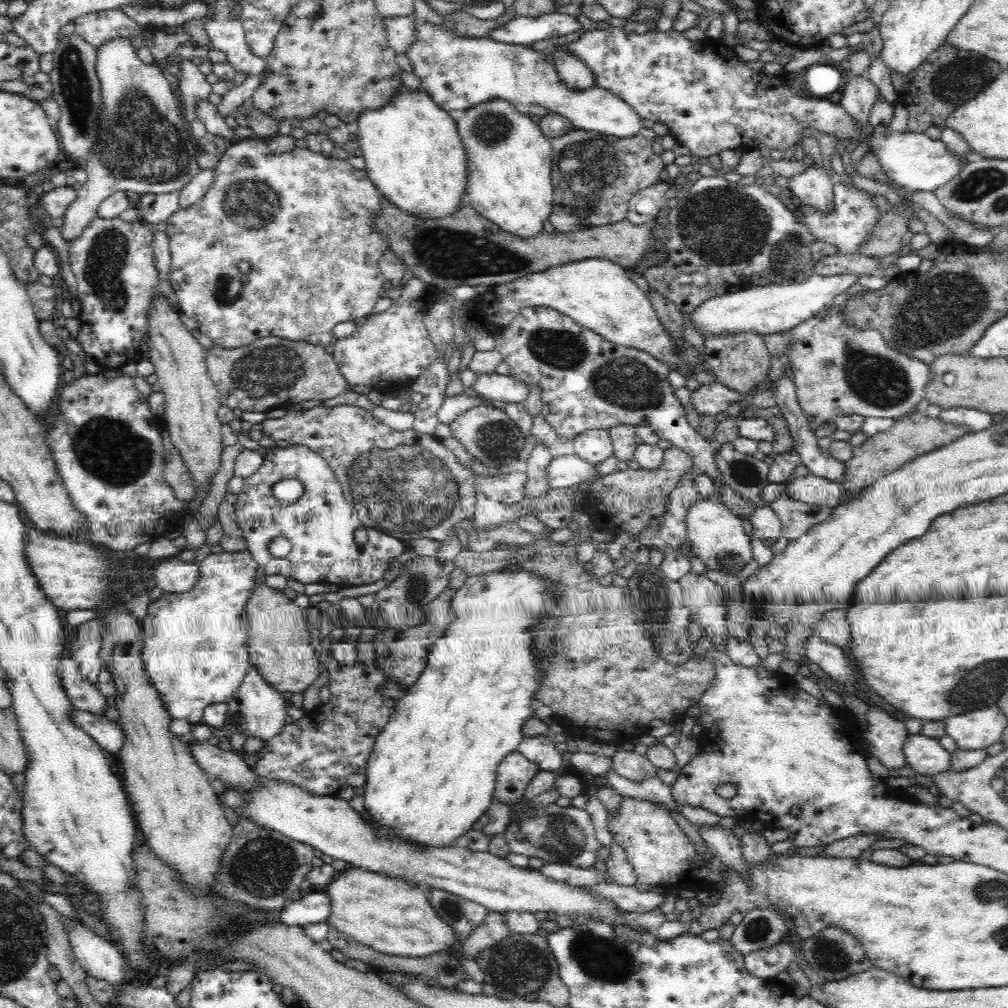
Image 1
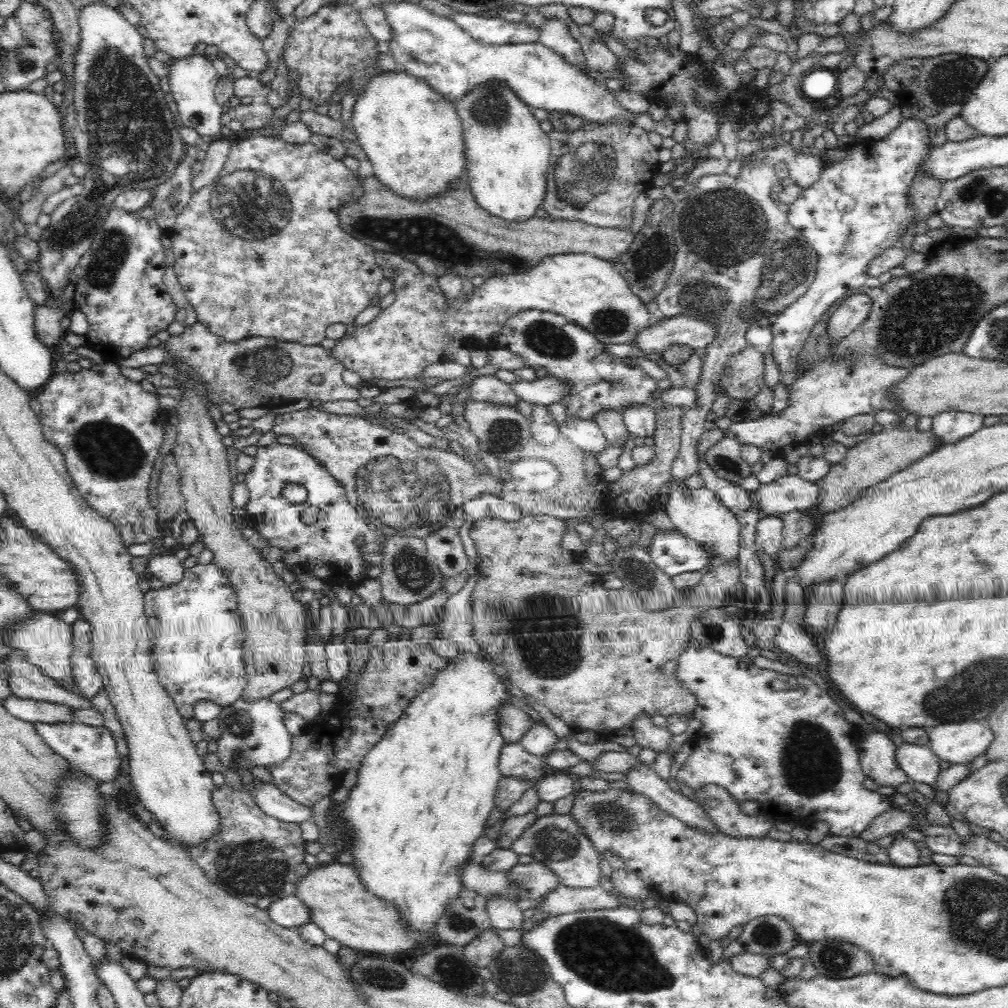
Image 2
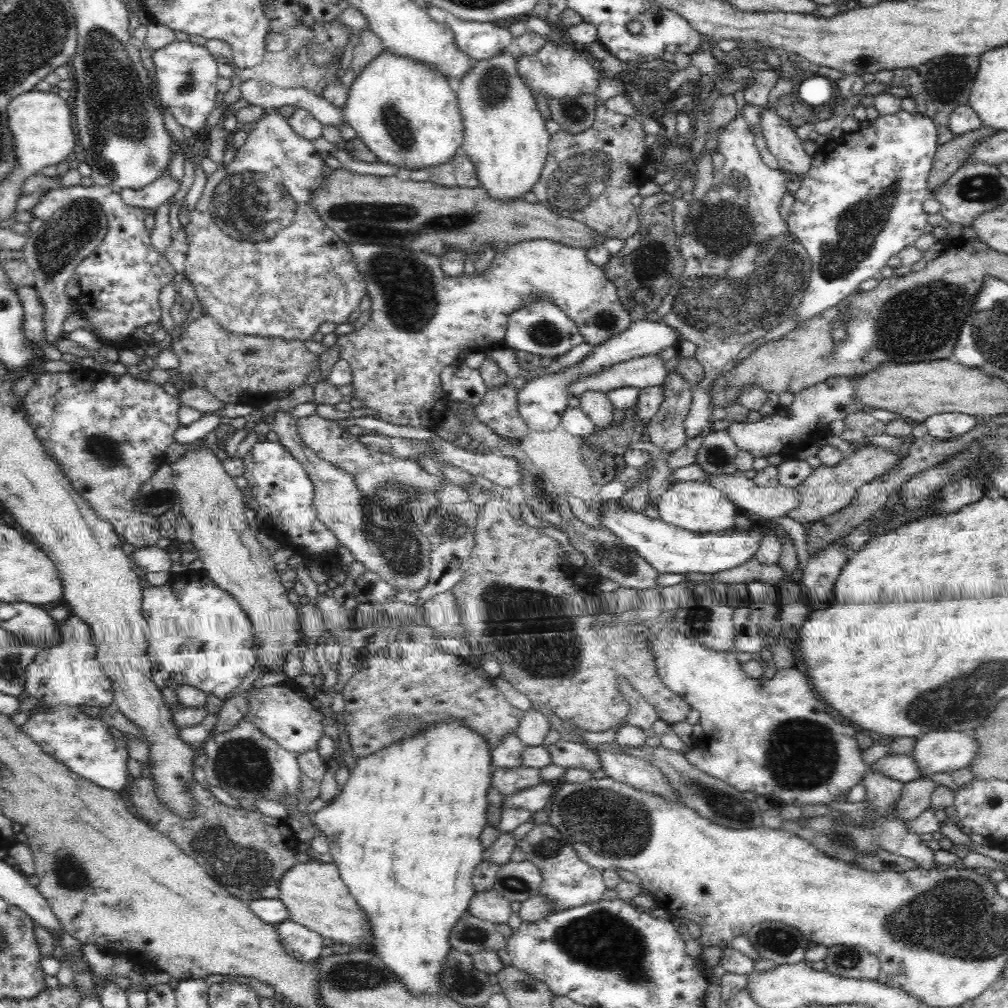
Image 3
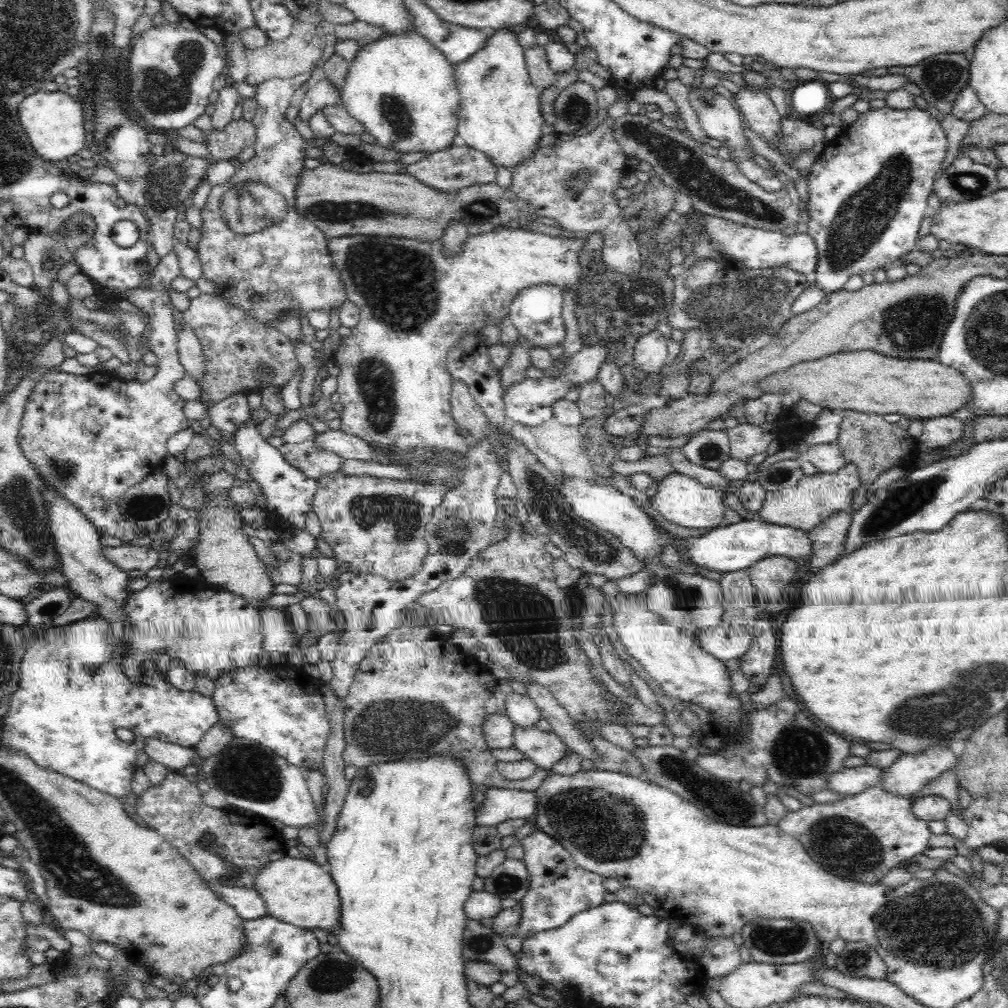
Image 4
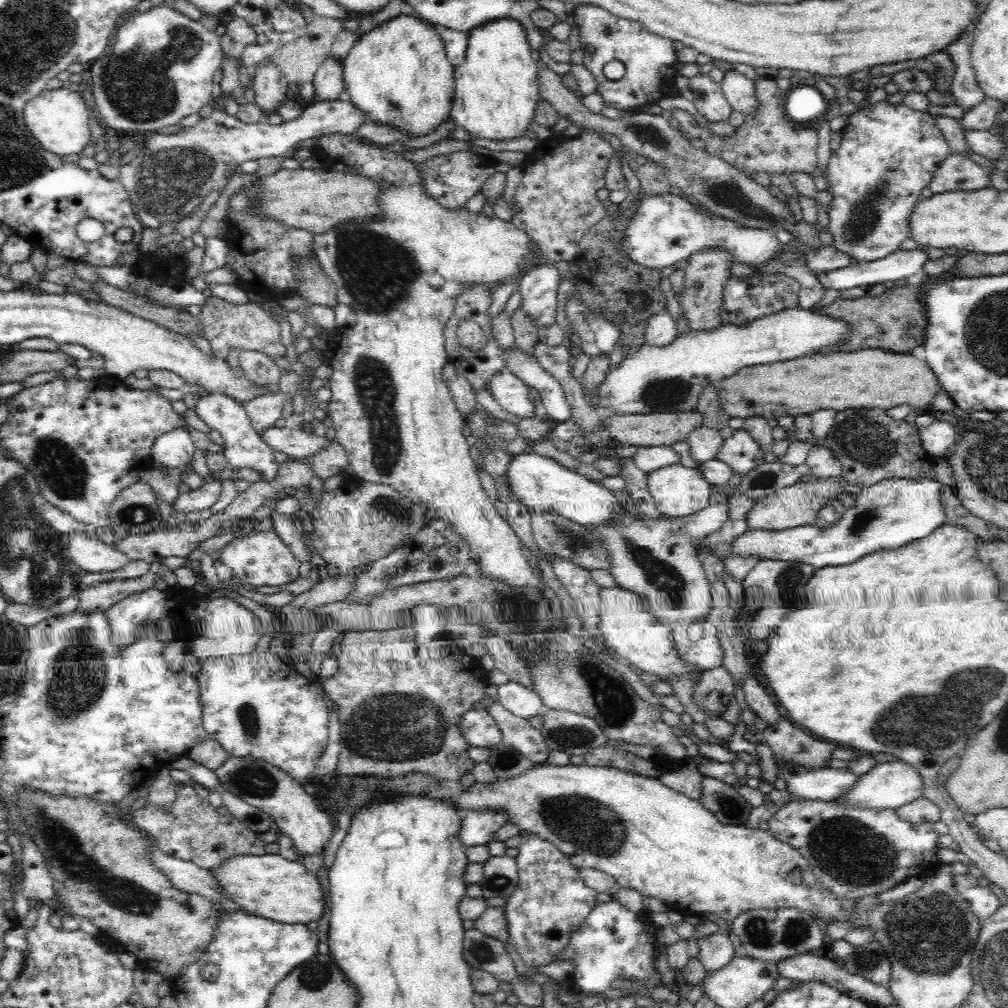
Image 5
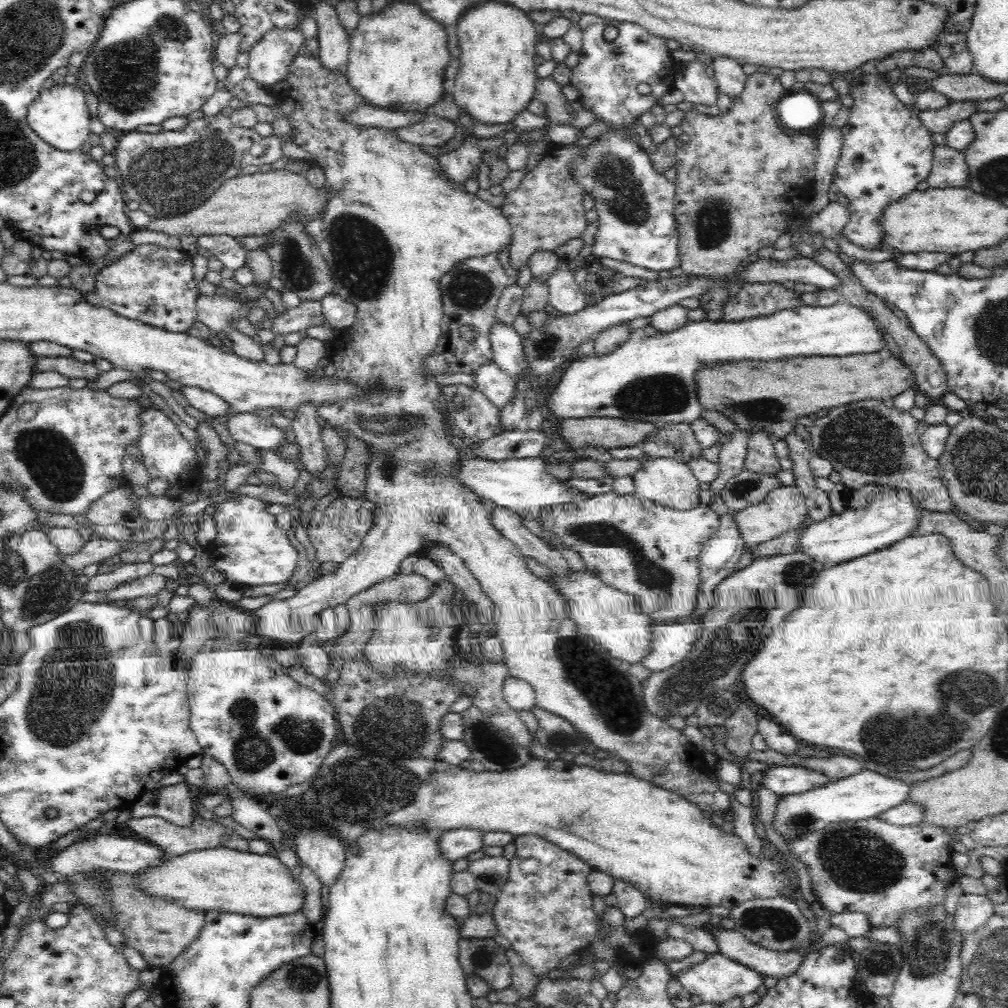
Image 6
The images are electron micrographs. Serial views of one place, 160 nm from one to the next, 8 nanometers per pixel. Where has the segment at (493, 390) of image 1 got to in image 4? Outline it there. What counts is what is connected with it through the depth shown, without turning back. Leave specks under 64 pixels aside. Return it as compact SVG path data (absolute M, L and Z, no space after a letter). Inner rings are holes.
M649 332L636 341L634 363L644 373L654 373L665 366L668 354L668 338L660 332Z

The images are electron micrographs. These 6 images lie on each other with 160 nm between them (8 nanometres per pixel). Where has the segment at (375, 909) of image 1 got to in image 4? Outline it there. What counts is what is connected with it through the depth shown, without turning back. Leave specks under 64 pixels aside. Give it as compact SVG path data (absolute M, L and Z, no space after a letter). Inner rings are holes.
M284 857L260 868L252 890L266 905L266 914L276 920L300 928L320 928L326 932L336 931L340 925L340 897L336 883L327 872L314 861L305 857Z

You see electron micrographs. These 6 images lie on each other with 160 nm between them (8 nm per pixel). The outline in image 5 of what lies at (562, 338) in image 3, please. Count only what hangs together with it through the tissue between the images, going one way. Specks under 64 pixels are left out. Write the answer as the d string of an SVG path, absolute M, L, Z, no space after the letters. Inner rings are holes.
M554 263L534 266L526 272L520 283L522 309L531 316L534 326L548 326L555 322L557 296L561 281Z

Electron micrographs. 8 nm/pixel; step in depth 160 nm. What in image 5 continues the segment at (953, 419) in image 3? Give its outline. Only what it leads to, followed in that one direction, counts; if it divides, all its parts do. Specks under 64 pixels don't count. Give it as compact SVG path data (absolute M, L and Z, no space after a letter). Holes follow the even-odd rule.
M934 419L927 427L919 429L923 449L934 458L944 458L954 445L954 426L947 421Z

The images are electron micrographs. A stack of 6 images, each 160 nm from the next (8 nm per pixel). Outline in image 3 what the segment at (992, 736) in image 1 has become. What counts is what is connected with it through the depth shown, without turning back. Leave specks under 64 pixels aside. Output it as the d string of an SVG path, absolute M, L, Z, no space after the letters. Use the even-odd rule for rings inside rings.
M930 732L920 737L913 749L912 759L916 760L921 779L940 773L951 774L967 768L975 758L979 744L972 732Z

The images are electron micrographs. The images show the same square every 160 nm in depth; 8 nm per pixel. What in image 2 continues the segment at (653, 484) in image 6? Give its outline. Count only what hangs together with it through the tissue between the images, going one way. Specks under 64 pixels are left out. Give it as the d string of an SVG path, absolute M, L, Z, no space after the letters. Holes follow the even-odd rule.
M683 487L669 492L664 498L662 510L666 512L676 530L715 552L715 556L720 558L719 563L736 560L738 557L741 531L739 520L732 511L720 503L716 493L709 488Z

